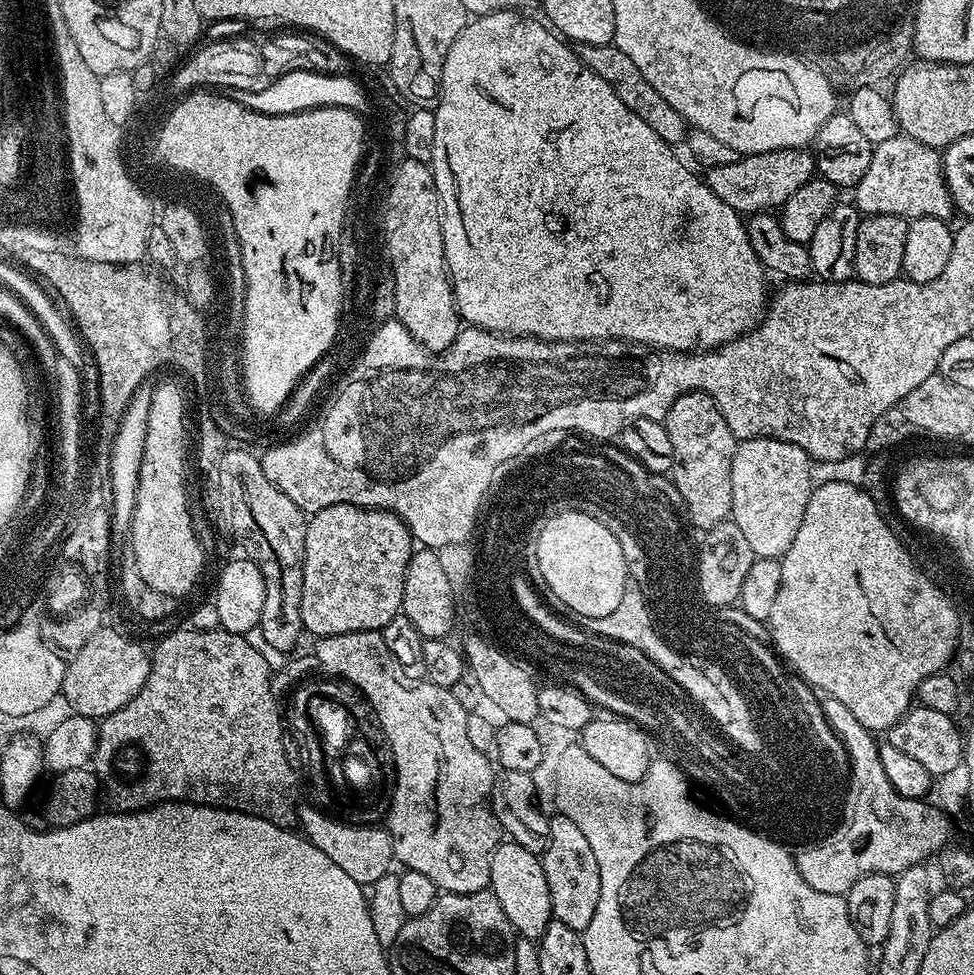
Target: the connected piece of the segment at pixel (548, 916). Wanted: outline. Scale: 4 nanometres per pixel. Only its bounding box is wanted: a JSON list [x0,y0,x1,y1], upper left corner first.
[490,842,553,941]

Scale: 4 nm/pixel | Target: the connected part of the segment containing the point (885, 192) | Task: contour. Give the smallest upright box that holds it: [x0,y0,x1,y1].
[854,134,954,222]

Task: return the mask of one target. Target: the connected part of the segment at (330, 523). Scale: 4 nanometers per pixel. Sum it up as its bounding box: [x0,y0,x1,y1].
[300,504,413,638]

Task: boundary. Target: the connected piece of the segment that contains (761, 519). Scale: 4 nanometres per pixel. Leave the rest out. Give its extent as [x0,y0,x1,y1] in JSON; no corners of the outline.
[730,436,814,558]

